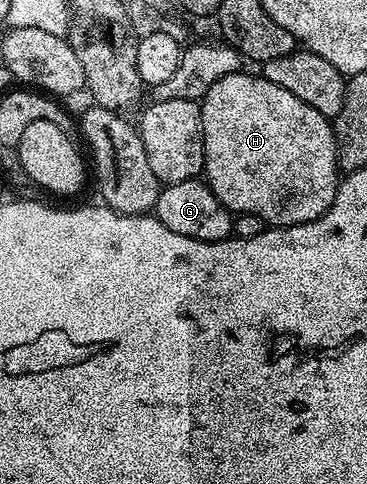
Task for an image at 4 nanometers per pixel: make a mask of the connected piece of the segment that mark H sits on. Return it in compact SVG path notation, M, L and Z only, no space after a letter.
M247 70L232 72L226 78L218 78L200 104L202 114L202 130L204 131L204 171L209 190L221 200L228 211L233 214L254 214L264 220L265 225L289 228L295 224L308 224L312 220L319 220L322 214L326 214L336 201L336 189L342 179L338 171L338 157L336 155L336 134L329 117L318 114L314 106L306 106L302 98L294 98L290 90L282 90L282 86L274 86L263 74L251 76Z

